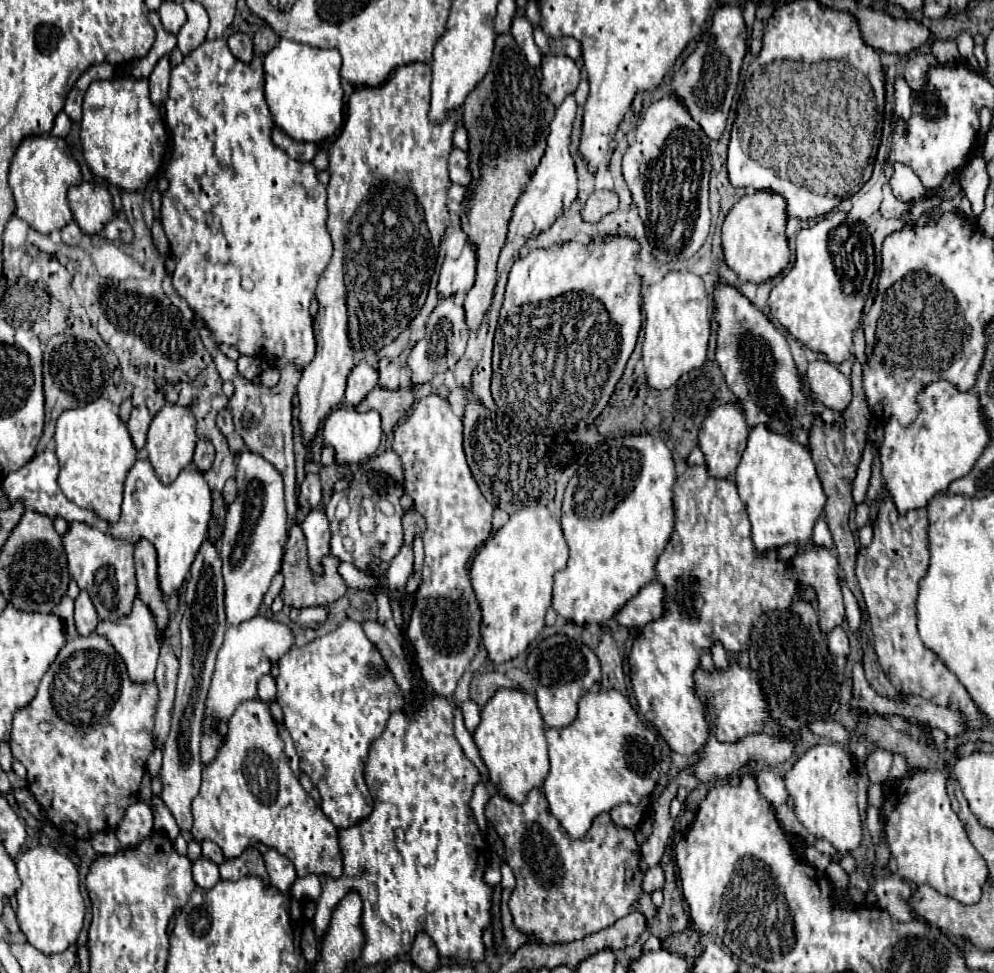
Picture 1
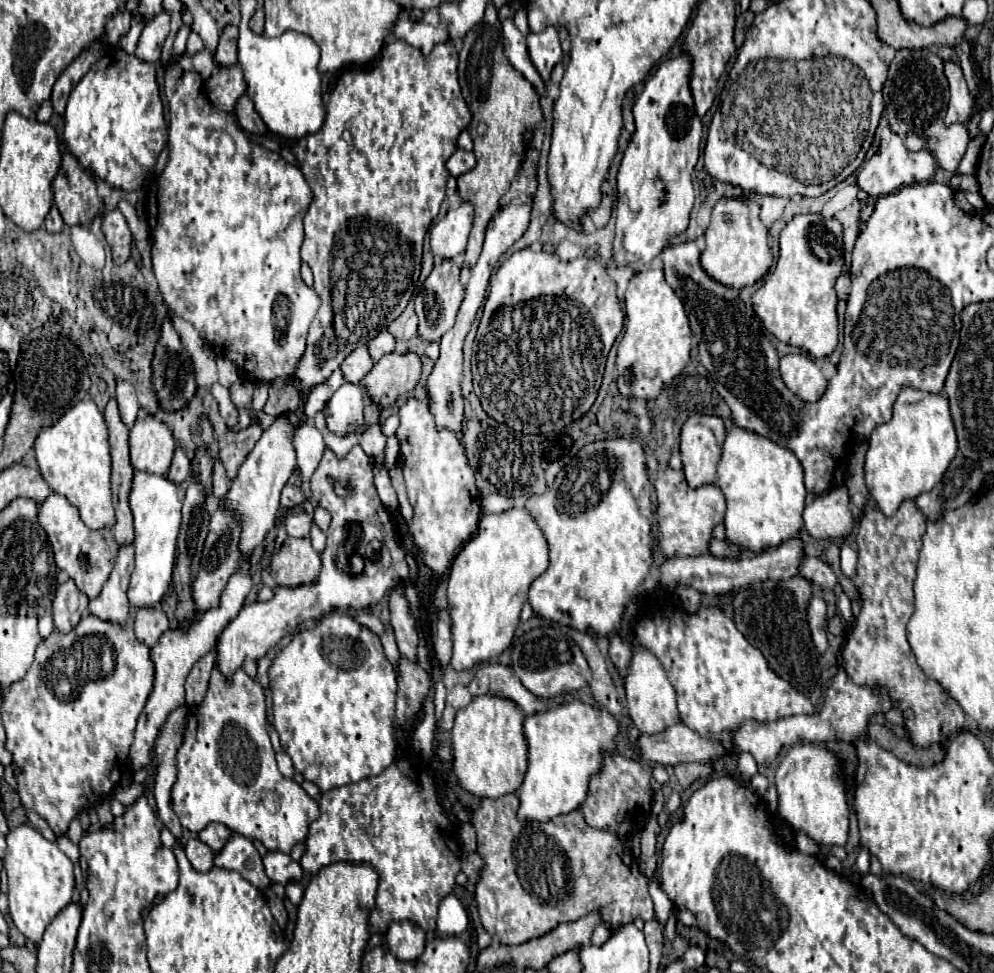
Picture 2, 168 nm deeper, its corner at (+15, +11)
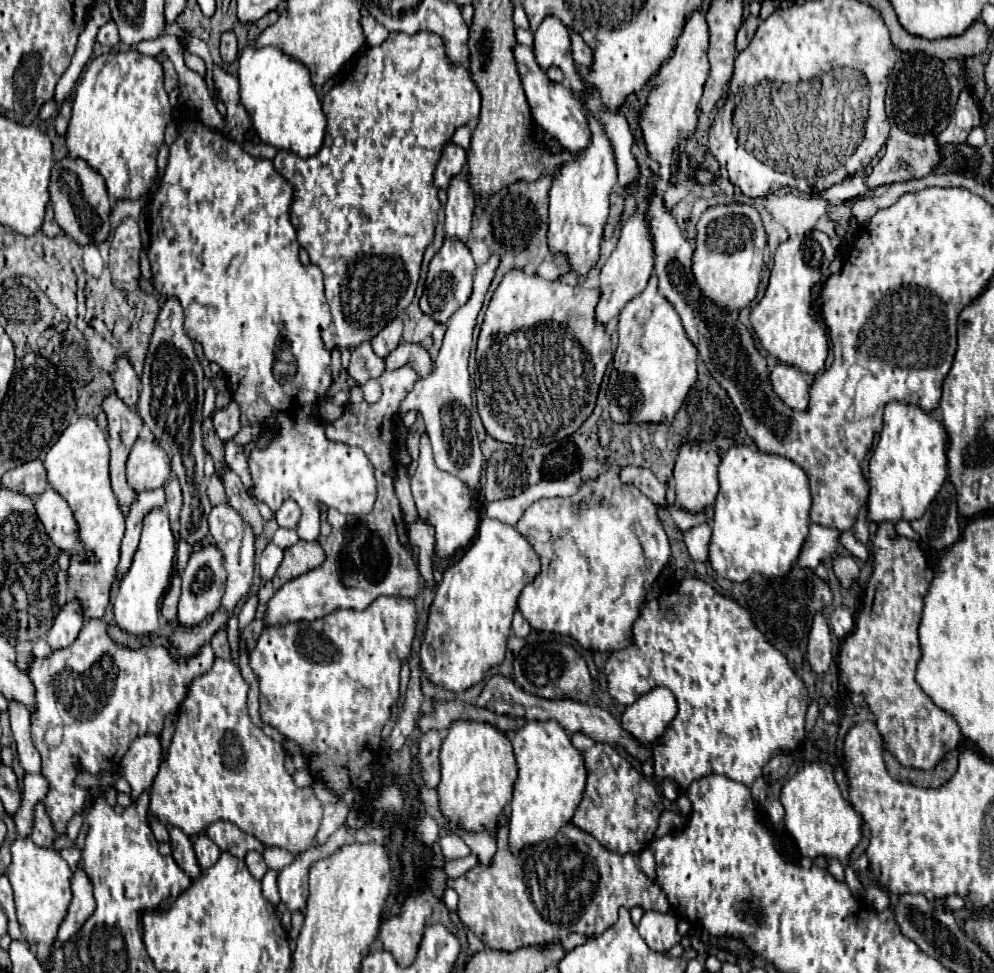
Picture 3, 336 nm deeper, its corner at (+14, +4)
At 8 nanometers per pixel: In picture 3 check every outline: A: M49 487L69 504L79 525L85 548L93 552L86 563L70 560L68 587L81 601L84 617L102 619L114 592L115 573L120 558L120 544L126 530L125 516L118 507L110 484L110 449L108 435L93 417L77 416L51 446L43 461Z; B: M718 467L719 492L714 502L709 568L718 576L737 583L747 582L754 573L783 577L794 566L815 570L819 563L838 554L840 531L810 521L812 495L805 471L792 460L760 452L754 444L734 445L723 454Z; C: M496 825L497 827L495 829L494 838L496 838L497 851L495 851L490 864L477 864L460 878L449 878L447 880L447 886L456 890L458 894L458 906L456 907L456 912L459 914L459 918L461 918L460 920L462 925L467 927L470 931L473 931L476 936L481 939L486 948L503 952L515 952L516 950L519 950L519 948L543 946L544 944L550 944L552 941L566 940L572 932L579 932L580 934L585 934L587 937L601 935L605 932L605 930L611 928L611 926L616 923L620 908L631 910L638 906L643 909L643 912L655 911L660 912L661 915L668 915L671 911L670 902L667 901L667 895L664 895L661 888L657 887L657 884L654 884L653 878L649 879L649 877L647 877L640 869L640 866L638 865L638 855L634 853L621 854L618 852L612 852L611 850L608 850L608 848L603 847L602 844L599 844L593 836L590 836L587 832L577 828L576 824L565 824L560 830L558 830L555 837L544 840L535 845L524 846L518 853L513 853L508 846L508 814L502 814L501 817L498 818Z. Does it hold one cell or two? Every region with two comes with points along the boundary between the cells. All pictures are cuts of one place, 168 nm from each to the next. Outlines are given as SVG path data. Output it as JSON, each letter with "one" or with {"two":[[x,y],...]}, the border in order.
{"A":"one","B":{"two":[[811,522],[800,552],[794,561],[795,565]]},"C":"one"}

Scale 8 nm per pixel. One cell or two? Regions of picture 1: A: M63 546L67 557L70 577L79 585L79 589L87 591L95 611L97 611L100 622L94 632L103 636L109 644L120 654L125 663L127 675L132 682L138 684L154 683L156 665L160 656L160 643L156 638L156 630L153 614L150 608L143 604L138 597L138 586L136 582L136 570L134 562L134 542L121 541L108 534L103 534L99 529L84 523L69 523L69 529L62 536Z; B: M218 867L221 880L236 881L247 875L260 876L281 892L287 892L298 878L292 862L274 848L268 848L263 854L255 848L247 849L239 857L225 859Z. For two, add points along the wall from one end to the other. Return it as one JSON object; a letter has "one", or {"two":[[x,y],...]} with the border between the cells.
{"A":{"two":[[137,596],[132,602],[131,611],[127,615],[123,615],[117,620],[100,620]]},"B":{"two":[[262,854],[265,868],[268,881]]}}

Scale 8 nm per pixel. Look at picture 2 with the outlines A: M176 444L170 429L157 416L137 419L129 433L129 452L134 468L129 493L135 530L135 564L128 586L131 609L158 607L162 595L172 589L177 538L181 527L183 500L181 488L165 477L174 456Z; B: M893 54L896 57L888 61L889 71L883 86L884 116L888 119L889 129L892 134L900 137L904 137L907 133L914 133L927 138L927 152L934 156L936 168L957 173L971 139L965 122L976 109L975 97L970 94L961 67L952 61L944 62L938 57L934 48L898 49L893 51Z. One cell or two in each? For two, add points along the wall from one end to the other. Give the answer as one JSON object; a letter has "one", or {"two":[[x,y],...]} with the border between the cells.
{"A":{"two":[[135,470],[139,469],[145,472],[164,474]]},"B":{"two":[[945,62],[943,72],[948,83],[949,97],[944,121],[948,125],[964,124]]}}

